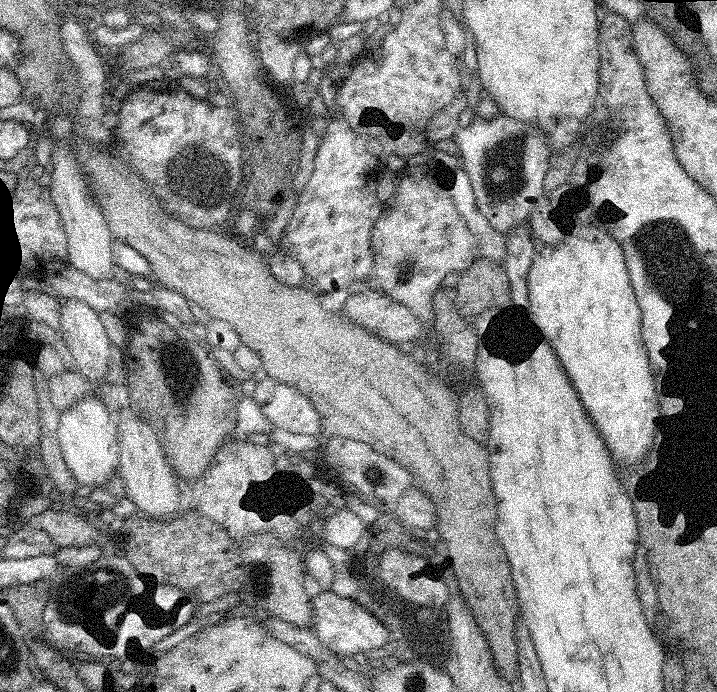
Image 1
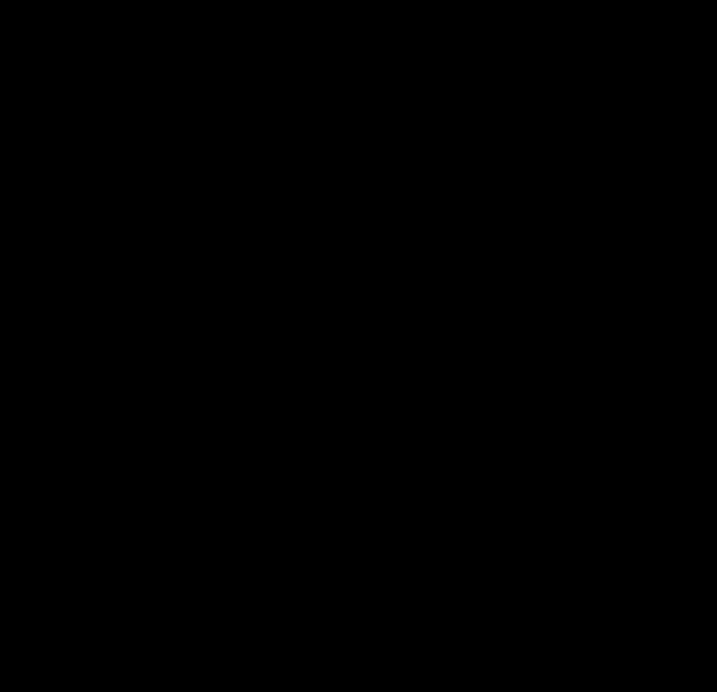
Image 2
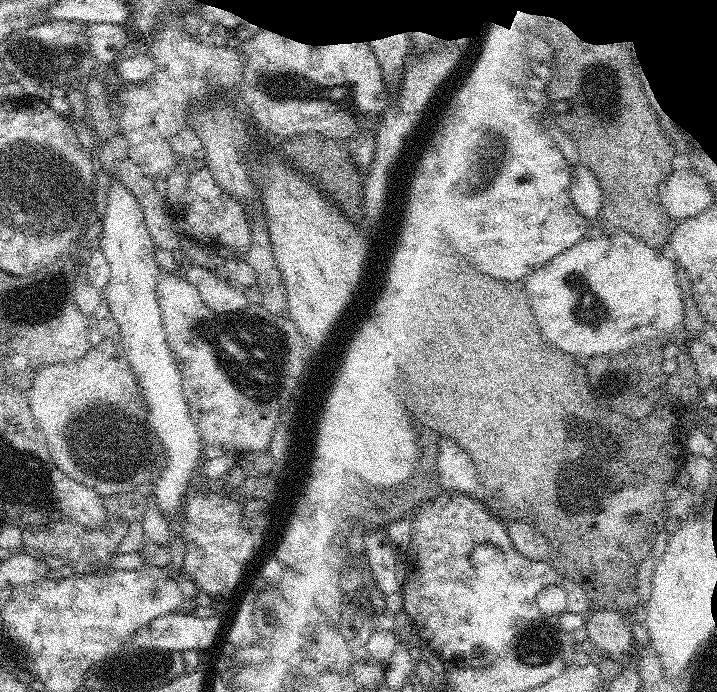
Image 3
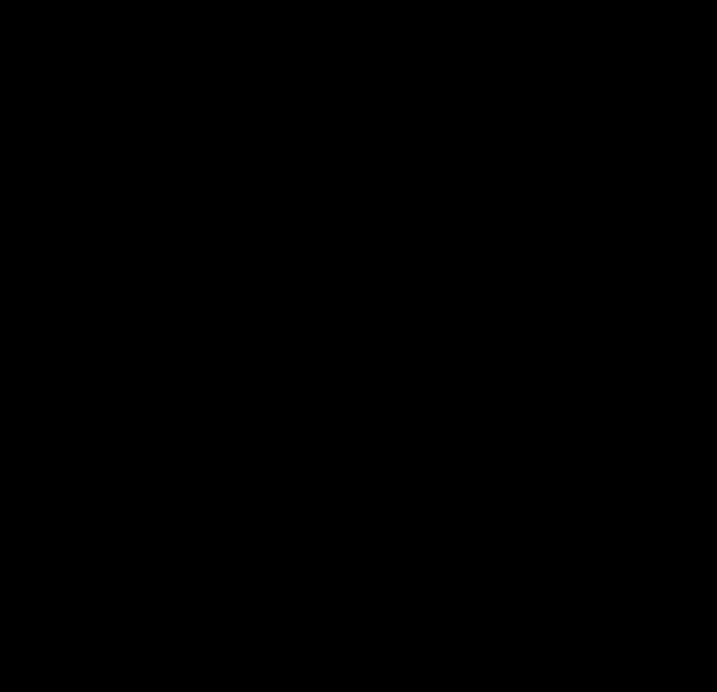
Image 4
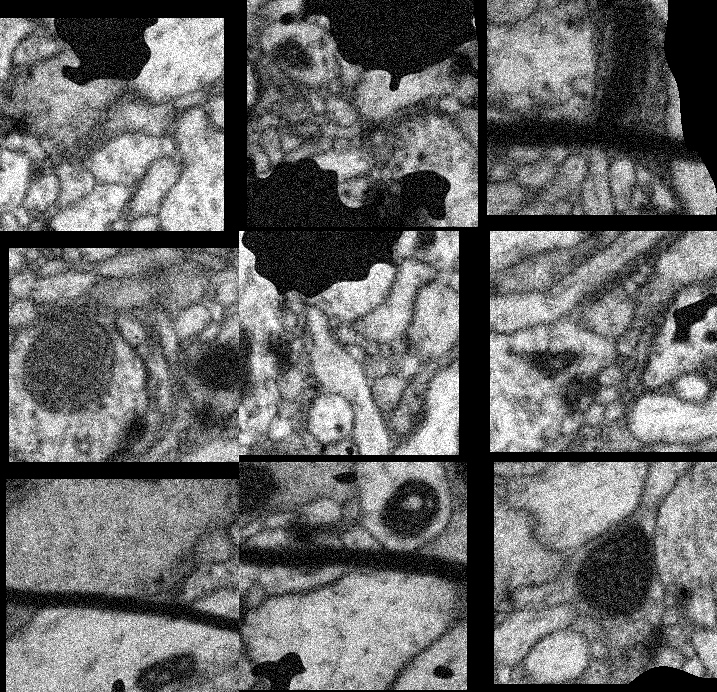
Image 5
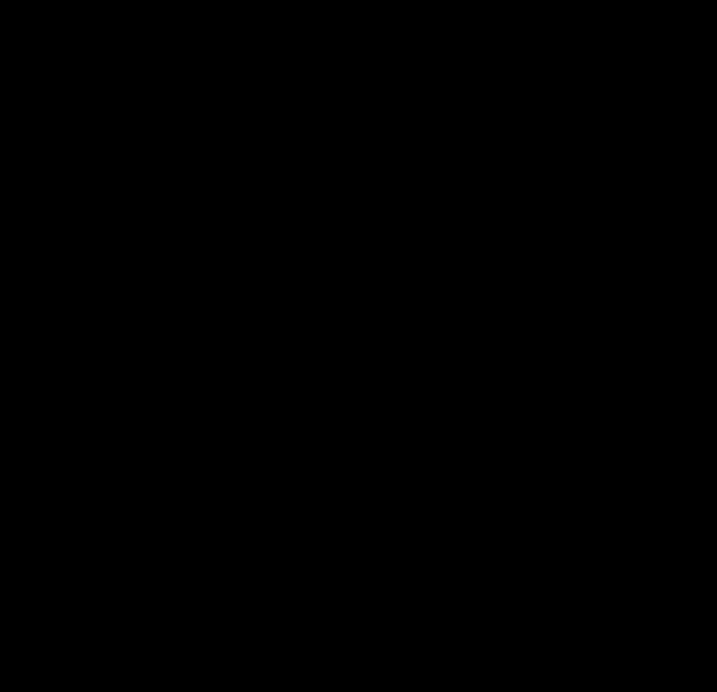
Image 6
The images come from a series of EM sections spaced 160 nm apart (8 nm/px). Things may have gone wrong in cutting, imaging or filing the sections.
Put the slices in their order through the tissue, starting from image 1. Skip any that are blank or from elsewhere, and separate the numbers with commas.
1, 5, 3

